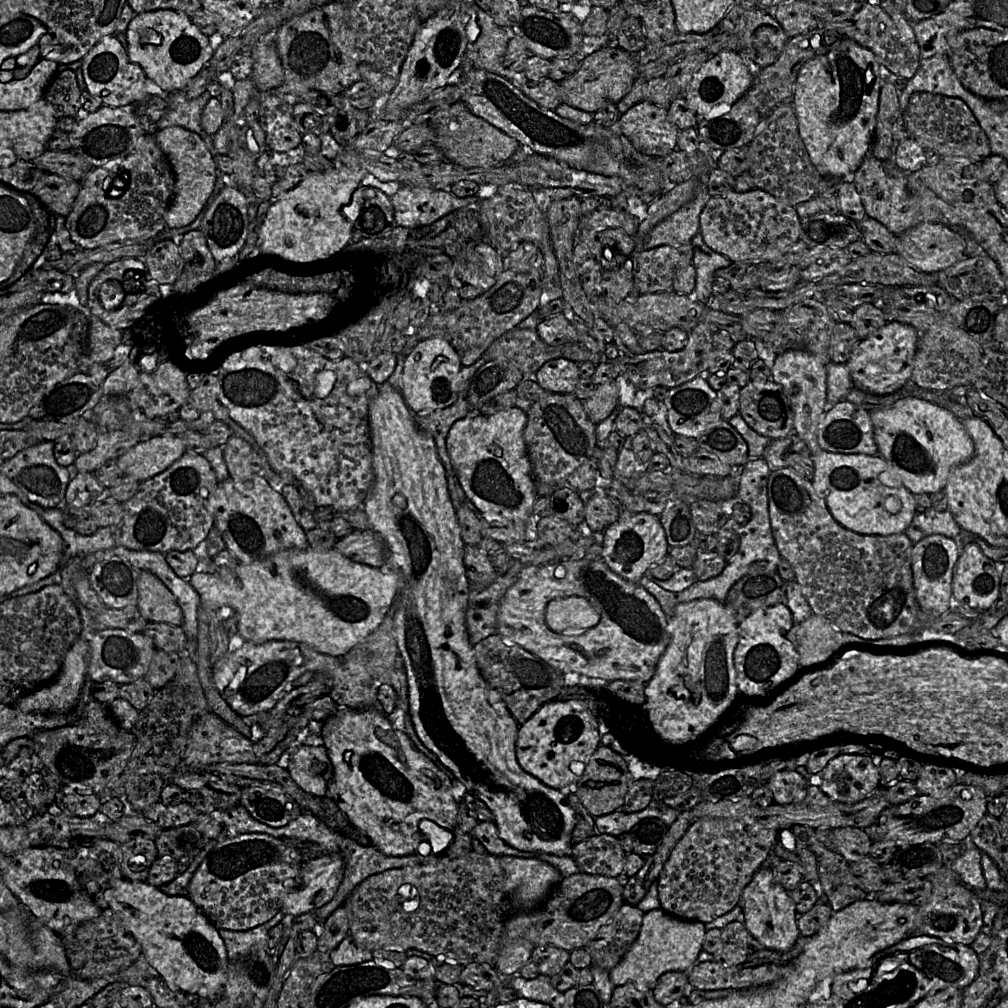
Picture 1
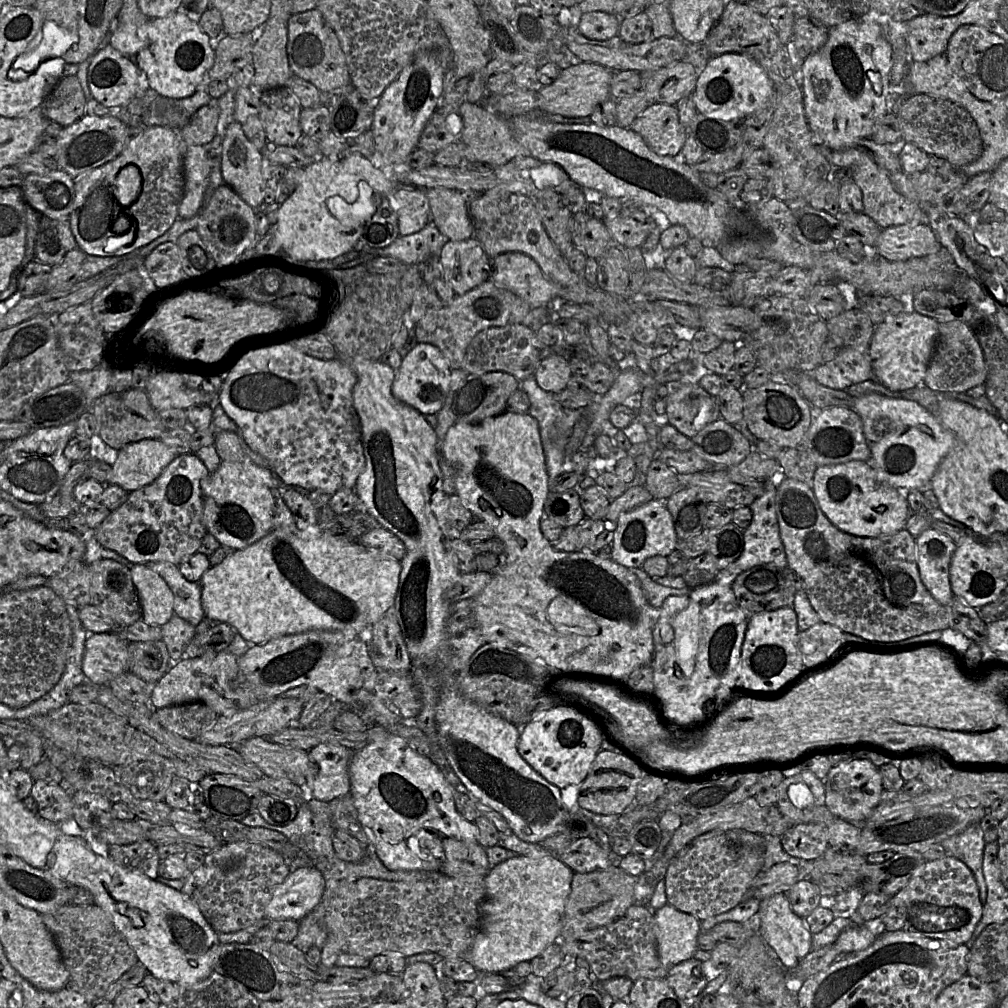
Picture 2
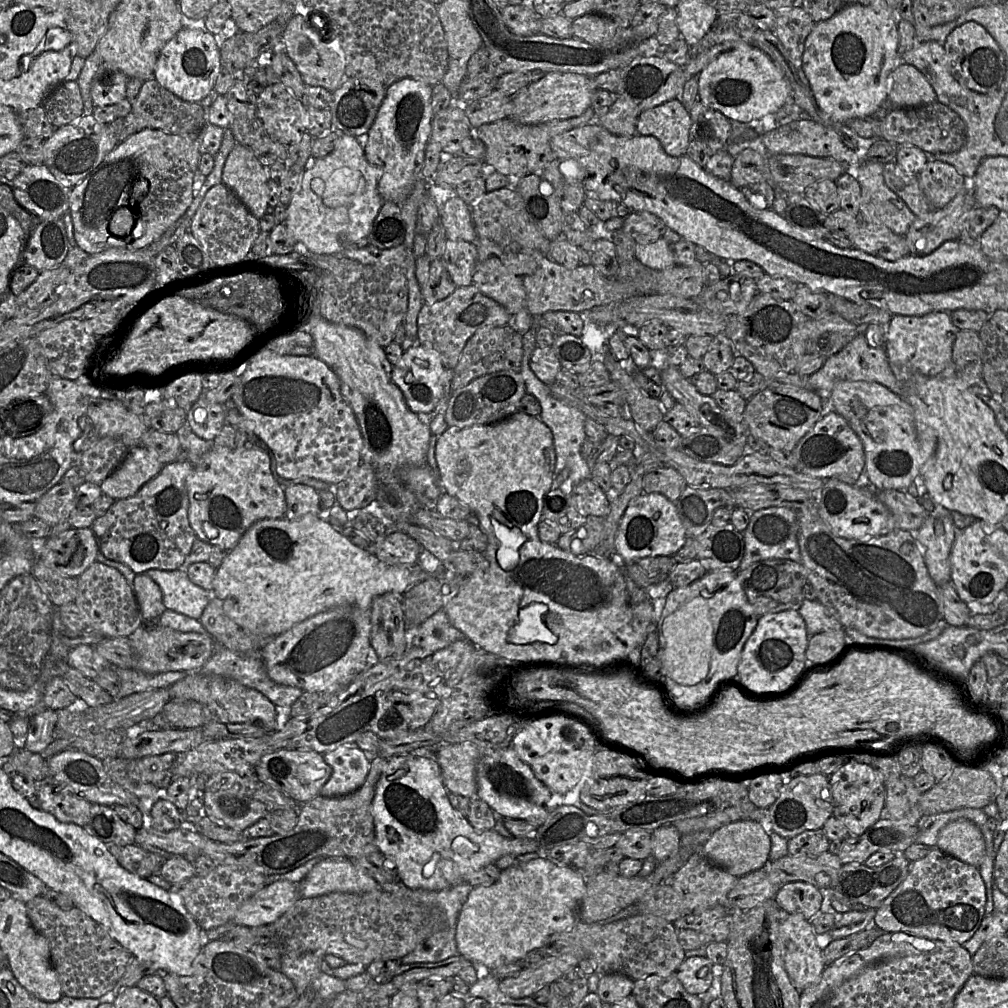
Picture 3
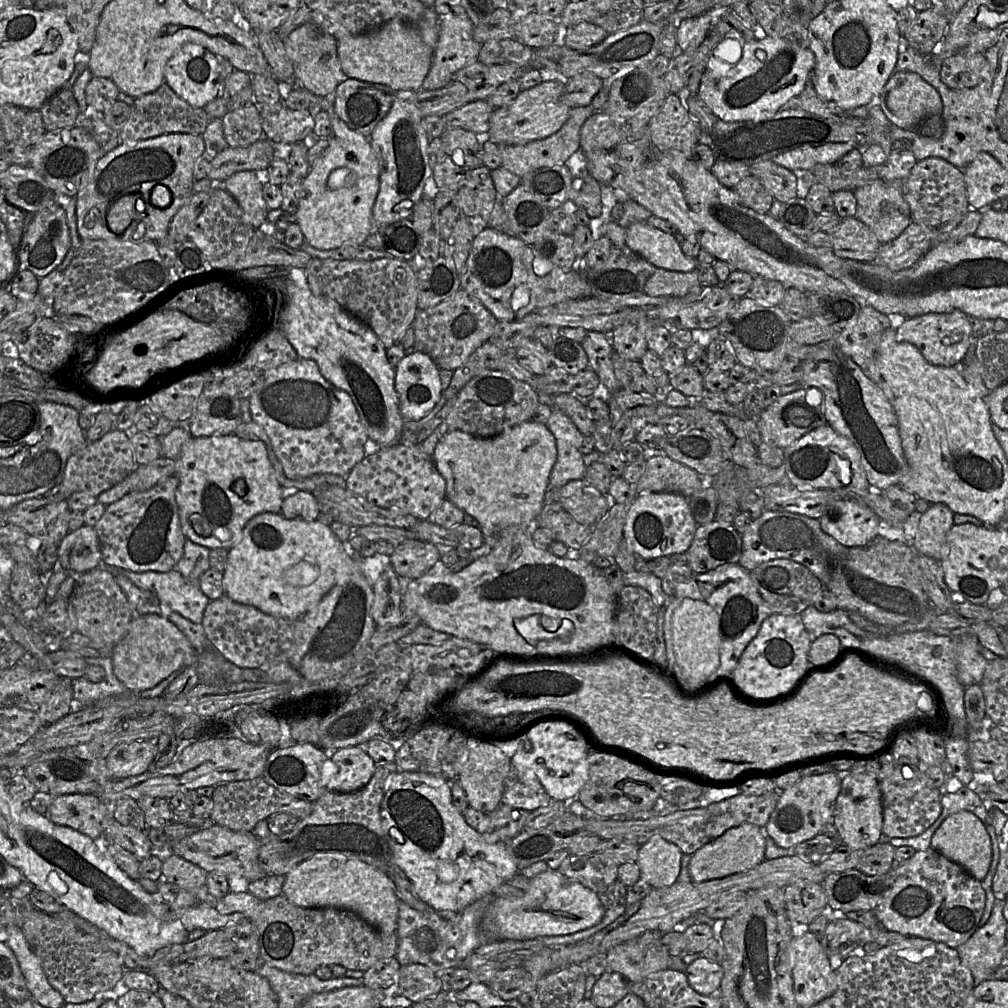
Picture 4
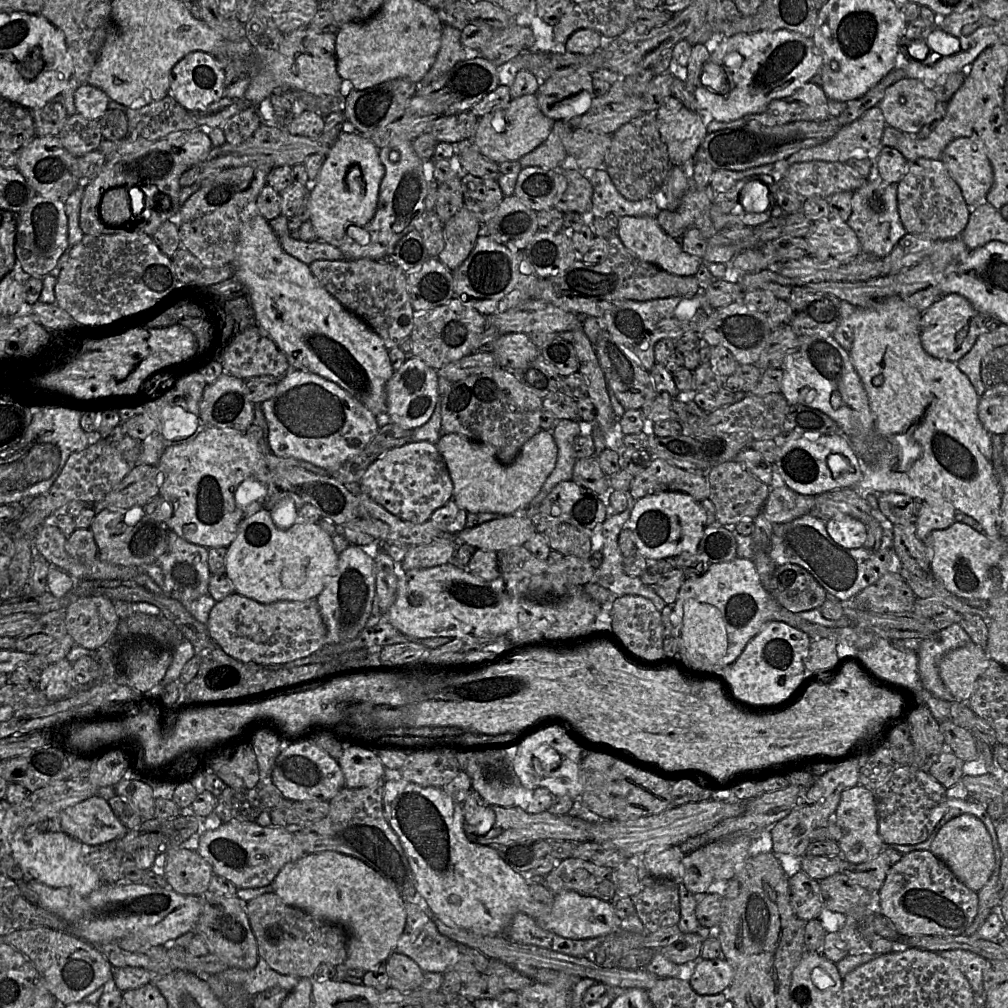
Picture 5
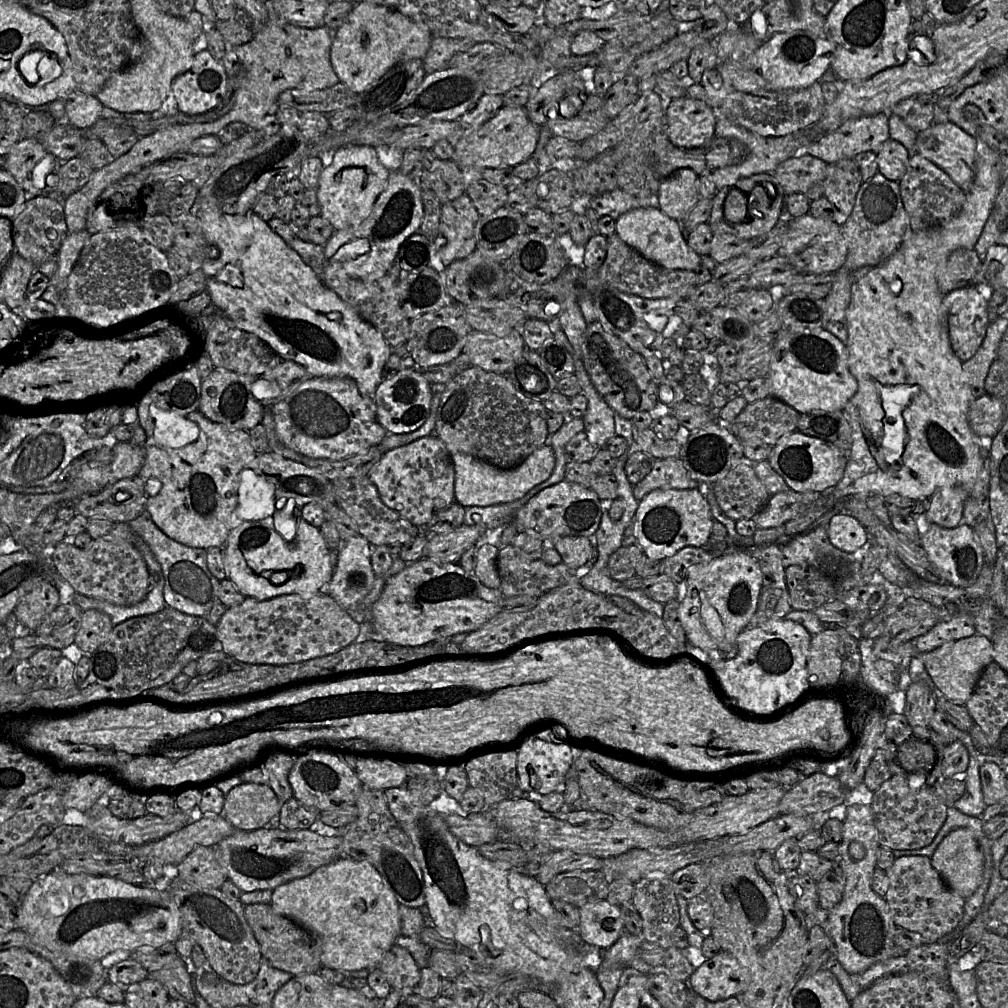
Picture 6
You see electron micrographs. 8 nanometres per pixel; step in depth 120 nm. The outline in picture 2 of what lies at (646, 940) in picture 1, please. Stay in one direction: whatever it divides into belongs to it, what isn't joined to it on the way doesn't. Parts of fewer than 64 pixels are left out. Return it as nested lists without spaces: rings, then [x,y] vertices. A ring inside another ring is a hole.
[[[668,903],[654,912],[654,918],[657,926],[657,950],[662,963],[671,967],[692,958],[698,950],[700,921]]]

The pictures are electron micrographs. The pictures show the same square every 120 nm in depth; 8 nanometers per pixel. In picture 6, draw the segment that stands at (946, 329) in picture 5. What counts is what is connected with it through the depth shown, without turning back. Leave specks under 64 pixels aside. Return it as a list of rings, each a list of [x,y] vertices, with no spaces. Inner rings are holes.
[[[975,287],[955,289],[943,295],[951,348],[962,362],[967,361],[981,346],[990,324],[988,302]]]

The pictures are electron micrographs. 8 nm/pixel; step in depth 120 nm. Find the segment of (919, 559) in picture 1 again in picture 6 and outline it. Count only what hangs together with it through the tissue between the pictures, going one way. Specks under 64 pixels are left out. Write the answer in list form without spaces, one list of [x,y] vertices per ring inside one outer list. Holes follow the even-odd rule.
[[[959,485],[942,487],[929,499],[930,506],[925,512],[927,521],[943,528],[955,528],[963,524],[964,505],[969,494]]]

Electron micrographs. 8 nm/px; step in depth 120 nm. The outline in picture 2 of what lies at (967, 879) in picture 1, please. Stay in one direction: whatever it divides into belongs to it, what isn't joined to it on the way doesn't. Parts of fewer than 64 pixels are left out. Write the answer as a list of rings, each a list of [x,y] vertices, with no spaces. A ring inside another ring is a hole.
[[[979,823],[971,824],[962,833],[949,837],[941,843],[946,856],[957,858],[972,871],[983,904],[987,897],[987,885],[982,868],[985,844]]]

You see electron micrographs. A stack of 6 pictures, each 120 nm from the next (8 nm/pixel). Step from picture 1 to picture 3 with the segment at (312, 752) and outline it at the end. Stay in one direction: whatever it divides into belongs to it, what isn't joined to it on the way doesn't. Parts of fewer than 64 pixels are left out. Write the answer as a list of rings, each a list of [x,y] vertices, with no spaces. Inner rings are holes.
[[[340,746],[323,756],[332,773],[322,787],[320,795],[342,797],[353,793],[363,785],[370,771],[371,760],[370,755],[358,746]]]

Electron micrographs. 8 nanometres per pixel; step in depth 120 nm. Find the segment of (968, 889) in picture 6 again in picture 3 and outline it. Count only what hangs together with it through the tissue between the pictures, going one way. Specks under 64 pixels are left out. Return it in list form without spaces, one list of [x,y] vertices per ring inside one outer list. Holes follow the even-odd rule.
[[[966,819],[947,824],[938,834],[936,848],[976,868],[982,863],[986,852],[982,832]]]

